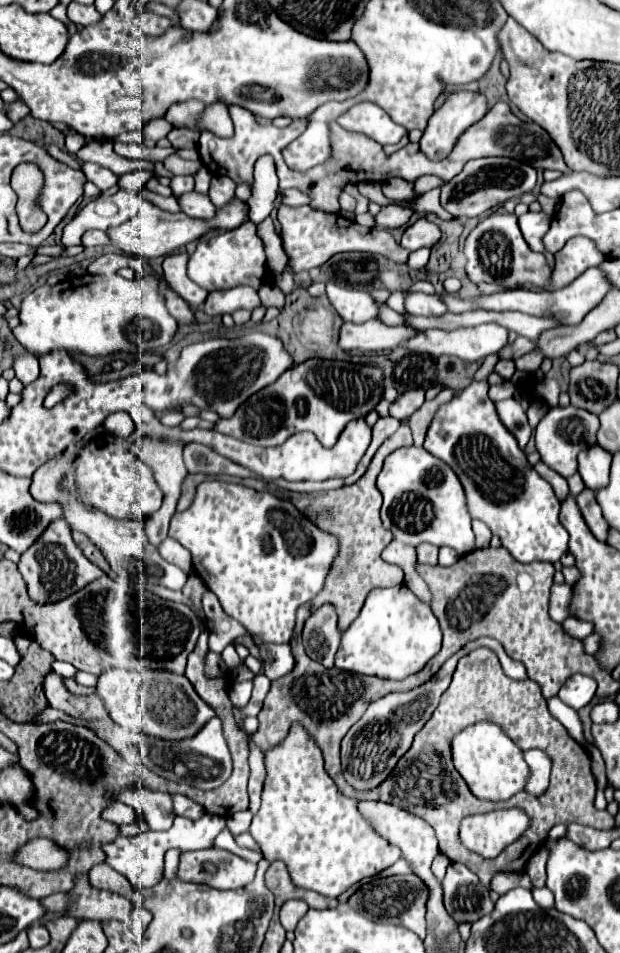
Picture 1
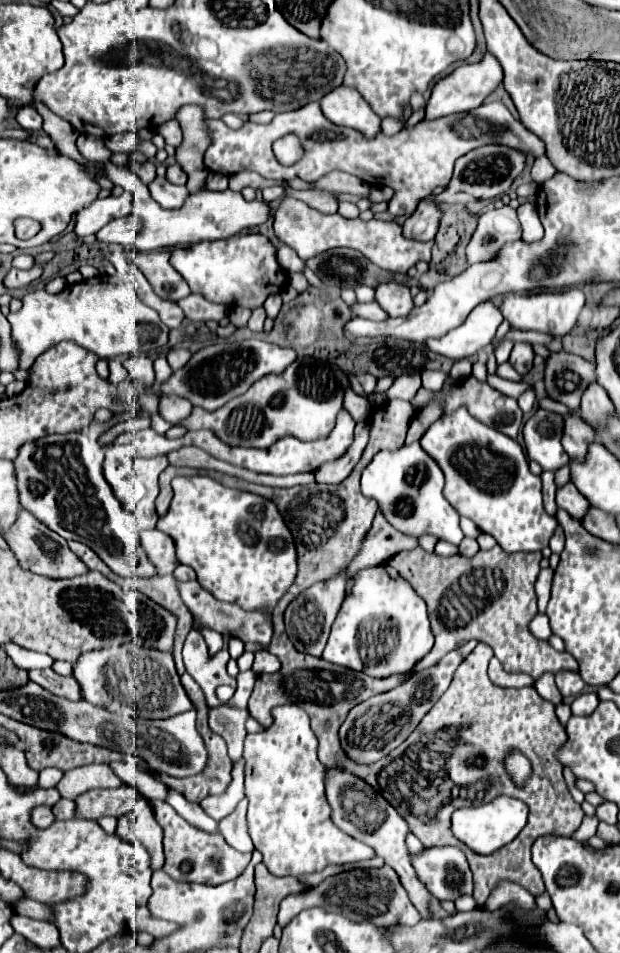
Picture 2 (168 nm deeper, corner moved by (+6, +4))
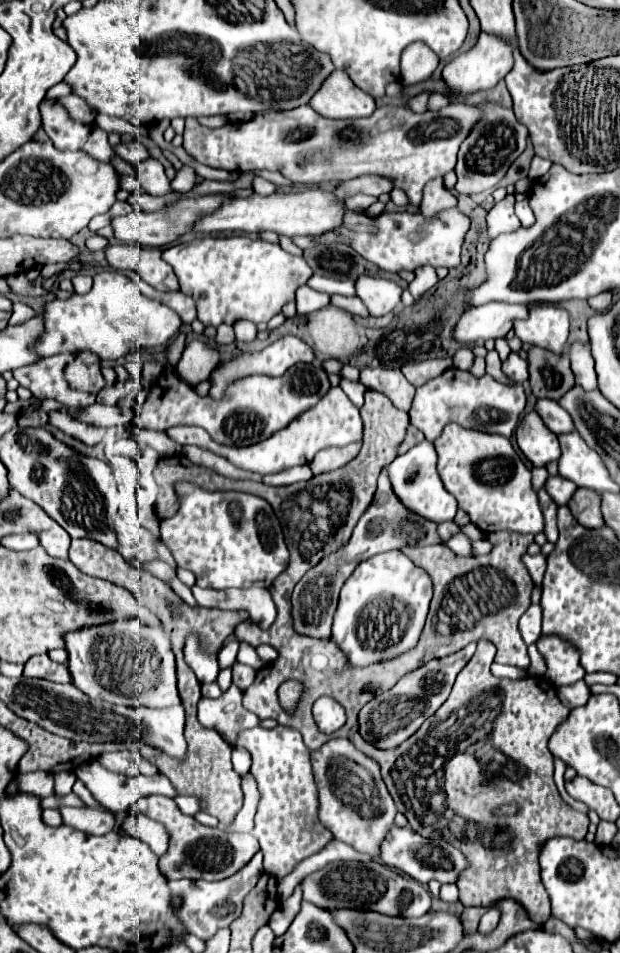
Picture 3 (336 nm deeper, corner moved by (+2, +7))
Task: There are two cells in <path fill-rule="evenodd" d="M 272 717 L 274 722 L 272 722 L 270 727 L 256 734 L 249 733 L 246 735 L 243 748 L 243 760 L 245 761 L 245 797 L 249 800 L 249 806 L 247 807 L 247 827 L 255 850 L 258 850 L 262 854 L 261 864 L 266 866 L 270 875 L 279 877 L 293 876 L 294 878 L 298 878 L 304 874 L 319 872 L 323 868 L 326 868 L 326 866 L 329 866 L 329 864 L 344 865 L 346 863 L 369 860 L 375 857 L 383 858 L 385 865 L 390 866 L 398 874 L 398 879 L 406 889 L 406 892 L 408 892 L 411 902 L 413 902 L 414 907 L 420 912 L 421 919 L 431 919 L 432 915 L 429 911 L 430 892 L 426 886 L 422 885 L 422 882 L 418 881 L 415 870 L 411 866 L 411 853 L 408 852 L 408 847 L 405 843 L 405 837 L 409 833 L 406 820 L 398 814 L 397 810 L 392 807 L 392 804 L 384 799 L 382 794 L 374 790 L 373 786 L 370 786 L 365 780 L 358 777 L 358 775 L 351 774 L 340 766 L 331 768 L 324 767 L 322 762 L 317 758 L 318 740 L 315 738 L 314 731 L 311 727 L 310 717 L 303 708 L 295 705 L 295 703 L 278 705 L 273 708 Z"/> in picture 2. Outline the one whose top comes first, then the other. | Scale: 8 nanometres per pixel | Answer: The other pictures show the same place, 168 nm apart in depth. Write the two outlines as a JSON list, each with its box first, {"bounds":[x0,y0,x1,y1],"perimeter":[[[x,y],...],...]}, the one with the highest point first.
[{"bounds":[243,704,376,878],"perimeter":[[[292,704],[278,705],[273,708],[272,711],[273,721],[271,726],[265,728],[264,731],[260,731],[256,734],[249,733],[246,735],[244,740],[243,748],[243,760],[245,761],[245,797],[249,800],[249,806],[247,807],[247,827],[249,831],[250,839],[252,839],[253,846],[255,850],[258,850],[262,854],[262,862],[266,866],[270,875],[274,876],[293,876],[298,878],[304,874],[310,874],[311,872],[319,872],[329,864],[339,864],[344,865],[350,862],[356,862],[361,860],[369,860],[376,857],[374,850],[370,849],[370,846],[358,841],[358,839],[351,838],[347,834],[341,832],[340,829],[334,825],[333,820],[331,819],[331,809],[330,805],[326,801],[325,795],[325,770],[322,762],[317,758],[317,744],[318,740],[315,738],[314,731],[311,727],[310,717],[303,708],[300,706]]]},{"bounds":[324,766,431,919],"perimeter":[[[340,766],[327,768],[324,780],[326,801],[330,805],[334,825],[344,834],[370,846],[370,849],[376,853],[376,857],[383,858],[385,865],[390,866],[398,874],[398,879],[408,892],[411,902],[420,912],[421,919],[431,919],[430,892],[422,882],[418,881],[415,870],[411,866],[411,853],[408,852],[405,843],[405,837],[409,833],[406,820],[398,814],[392,804],[384,799],[382,794],[374,790],[373,786]]]}]

